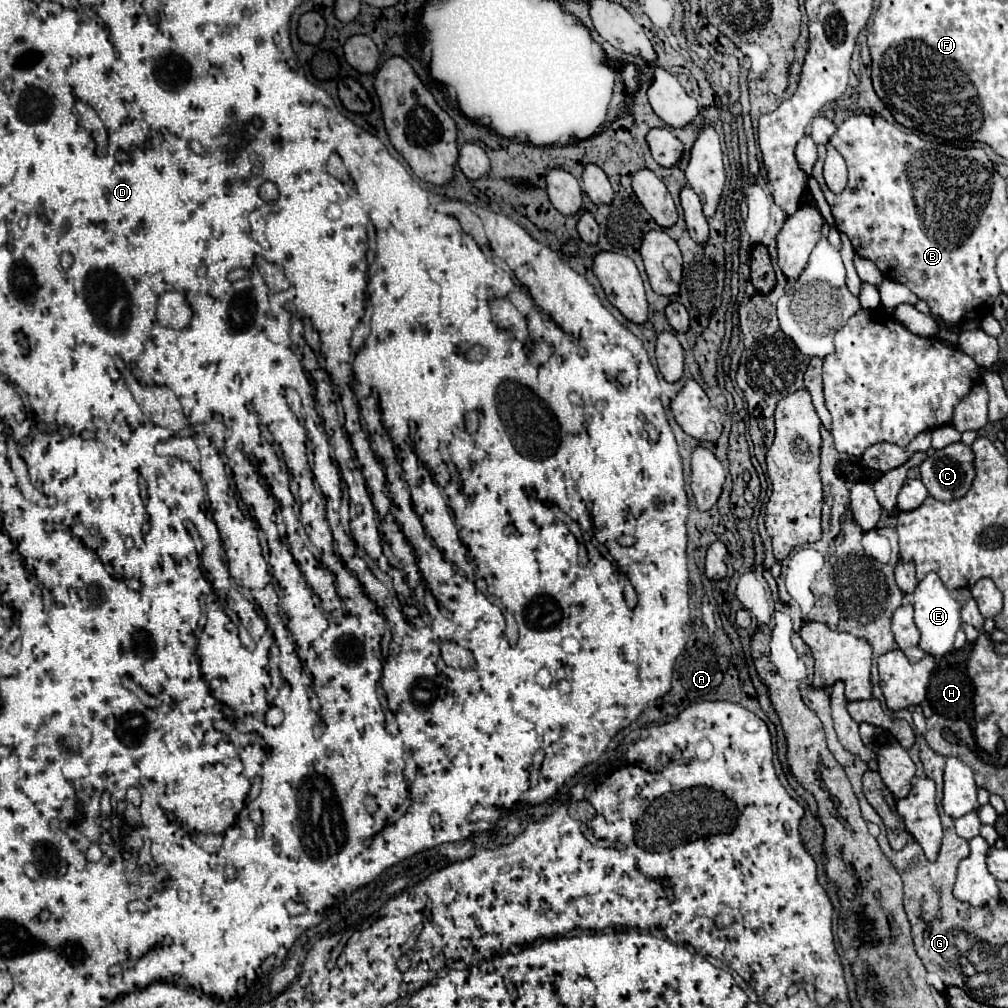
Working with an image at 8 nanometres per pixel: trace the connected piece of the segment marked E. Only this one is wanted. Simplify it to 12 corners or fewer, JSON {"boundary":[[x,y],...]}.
{"boundary":[[930,572],[914,590],[920,650],[944,656],[960,604]]}

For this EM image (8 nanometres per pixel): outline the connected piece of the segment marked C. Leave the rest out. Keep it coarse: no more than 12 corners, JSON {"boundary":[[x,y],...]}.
{"boundary":[[962,442],[934,450],[920,476],[950,502],[974,480],[972,450]]}

